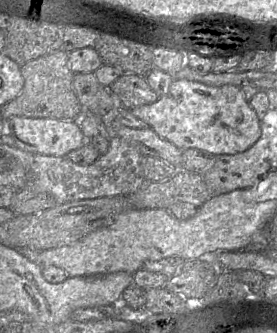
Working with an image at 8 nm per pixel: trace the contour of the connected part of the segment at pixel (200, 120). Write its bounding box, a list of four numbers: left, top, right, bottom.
[131,79,261,155]

